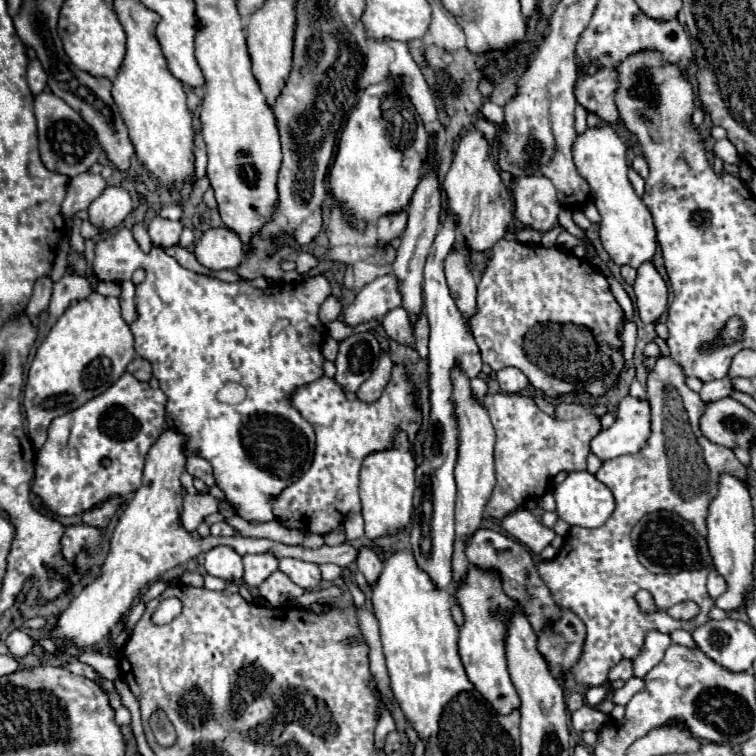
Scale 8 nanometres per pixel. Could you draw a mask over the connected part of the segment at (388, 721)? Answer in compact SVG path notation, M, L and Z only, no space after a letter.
M382 706L382 708L380 708L378 726L376 726L376 740L374 740L374 744L376 744L378 750L384 748L384 740L386 740L386 736L388 736L392 730L394 730L394 720L392 720L390 712L386 710L386 706Z

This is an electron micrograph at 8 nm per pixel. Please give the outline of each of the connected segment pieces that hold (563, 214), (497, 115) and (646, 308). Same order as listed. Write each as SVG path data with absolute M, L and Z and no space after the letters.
M562 208L562 210L560 210L560 214L558 214L558 222L560 222L572 236L578 236L578 238L580 238L580 236L584 234L584 232L572 222L572 212L570 212L568 208Z
M484 102L482 106L482 114L486 120L494 122L496 126L504 126L504 110L492 102Z
M646 262L638 268L634 292L638 316L644 324L658 322L662 314L668 310L668 288L652 262Z

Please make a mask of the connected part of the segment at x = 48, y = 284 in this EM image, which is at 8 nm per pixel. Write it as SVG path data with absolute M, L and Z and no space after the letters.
M46 274L46 276L42 276L42 278L36 280L32 298L30 298L28 306L26 306L26 314L28 314L28 316L38 316L42 310L48 308L50 296L52 296L52 284L54 284L54 282L52 282L50 274Z

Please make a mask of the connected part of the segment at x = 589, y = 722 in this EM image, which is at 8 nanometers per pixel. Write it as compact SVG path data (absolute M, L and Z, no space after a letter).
M584 704L576 712L572 712L572 726L576 732L586 732L586 730L600 732L600 728L608 722L608 718L610 716L606 712L602 712L600 708Z

